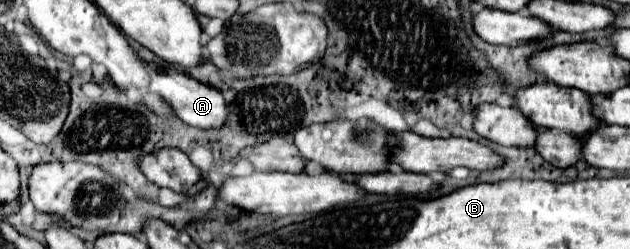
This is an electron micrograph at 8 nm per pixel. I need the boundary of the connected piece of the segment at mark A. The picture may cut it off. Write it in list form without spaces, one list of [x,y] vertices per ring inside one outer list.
[[[151,71],[151,77],[153,77],[153,81],[151,81],[149,89],[159,93],[173,107],[177,117],[181,121],[185,121],[187,125],[197,127],[197,129],[221,129],[227,123],[227,117],[229,117],[227,103],[223,99],[221,91],[215,89],[213,85],[201,83],[201,81],[193,79],[191,75],[185,75],[179,71]]]

